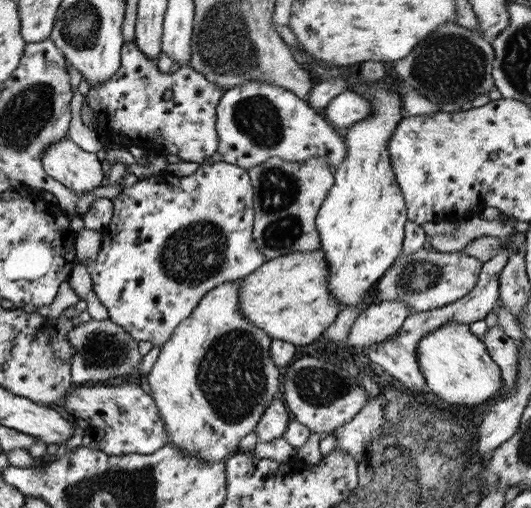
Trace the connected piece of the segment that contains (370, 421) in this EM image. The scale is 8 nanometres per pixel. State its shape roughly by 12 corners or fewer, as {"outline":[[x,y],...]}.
{"outline":[[378,394],[329,433],[335,448],[365,461],[383,424]]}

